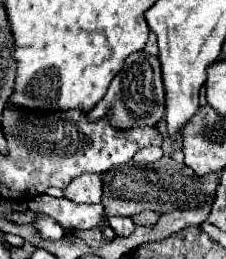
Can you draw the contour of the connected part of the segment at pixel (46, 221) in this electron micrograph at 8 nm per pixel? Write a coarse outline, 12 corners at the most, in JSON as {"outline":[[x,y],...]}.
{"outline":[[38,213],[32,225],[42,241],[58,241],[64,235],[60,223]]}

